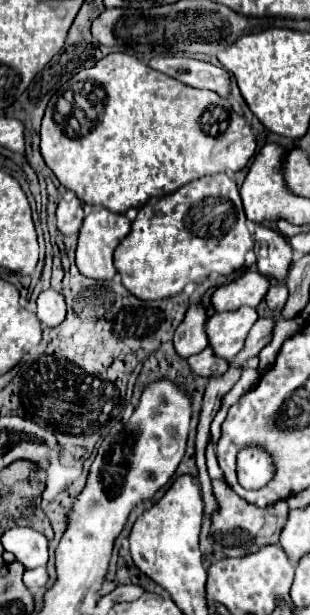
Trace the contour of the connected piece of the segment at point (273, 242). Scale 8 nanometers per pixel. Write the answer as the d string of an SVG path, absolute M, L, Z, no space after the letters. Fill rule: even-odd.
M264 225L256 227L254 253L258 257L258 271L278 281L286 279L292 263L292 247L288 239Z

